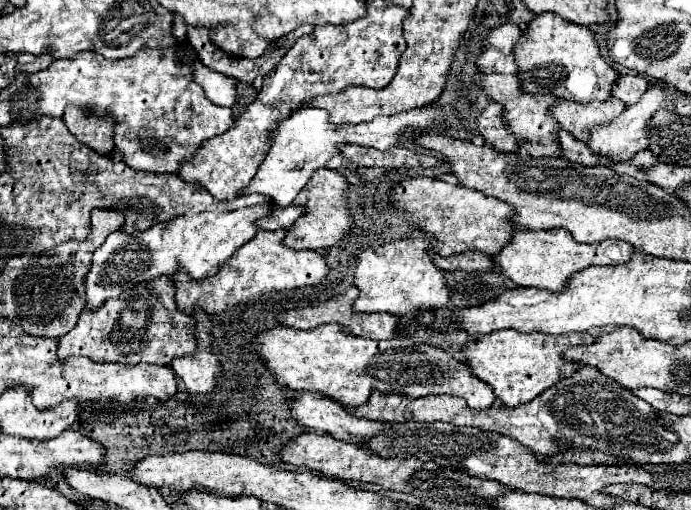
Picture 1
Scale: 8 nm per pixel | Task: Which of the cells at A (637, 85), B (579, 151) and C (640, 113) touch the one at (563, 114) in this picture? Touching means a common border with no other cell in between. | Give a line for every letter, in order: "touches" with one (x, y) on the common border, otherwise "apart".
A: touches (618, 99)
B: touches (572, 135)
C: touches (604, 123)

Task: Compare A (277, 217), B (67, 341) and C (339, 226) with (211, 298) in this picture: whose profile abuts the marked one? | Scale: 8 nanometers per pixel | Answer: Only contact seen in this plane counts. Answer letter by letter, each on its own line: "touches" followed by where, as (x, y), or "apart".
A: touches (273, 230)
B: touches (175, 300)
C: touches (296, 248)

